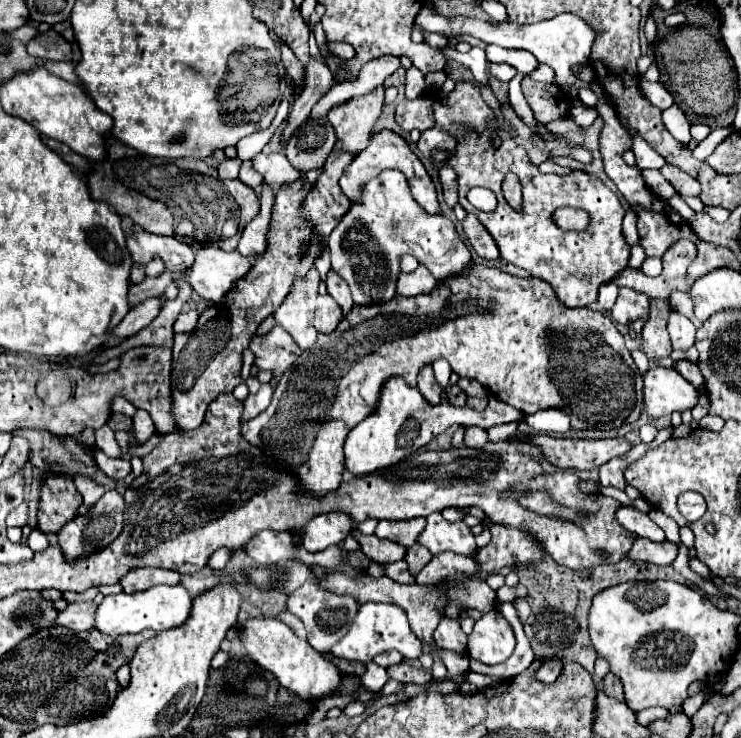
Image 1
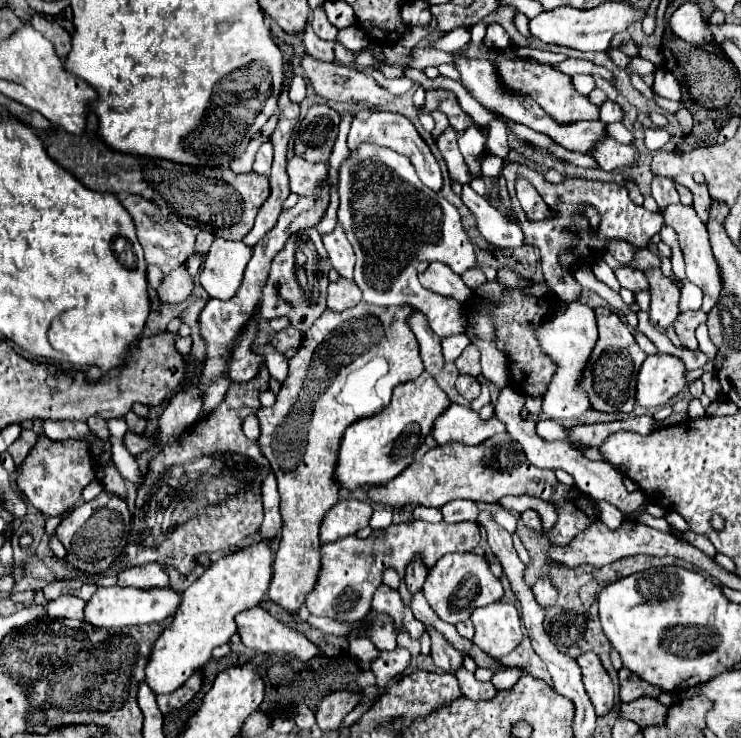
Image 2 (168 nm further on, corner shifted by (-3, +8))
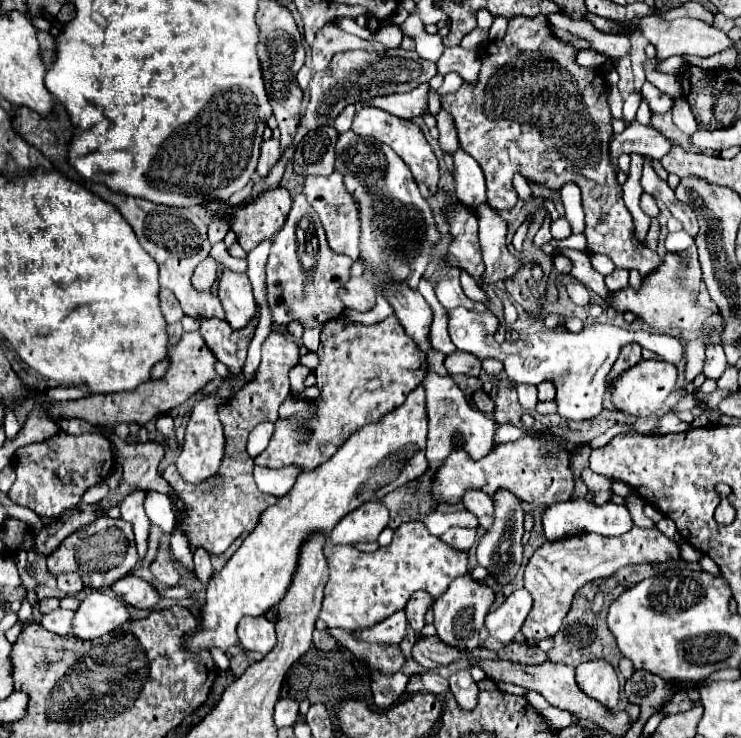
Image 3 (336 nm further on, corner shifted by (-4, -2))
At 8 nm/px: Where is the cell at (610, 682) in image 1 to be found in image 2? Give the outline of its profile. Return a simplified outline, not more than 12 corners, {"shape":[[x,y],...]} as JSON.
{"shape":[[628,668],[620,670],[620,700],[658,698],[662,690]]}

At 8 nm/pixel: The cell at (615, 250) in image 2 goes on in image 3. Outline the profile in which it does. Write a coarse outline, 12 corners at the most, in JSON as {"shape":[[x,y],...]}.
{"shape":[[545,16],[441,98],[491,208],[527,180],[583,194],[589,254],[641,278],[597,70]]}

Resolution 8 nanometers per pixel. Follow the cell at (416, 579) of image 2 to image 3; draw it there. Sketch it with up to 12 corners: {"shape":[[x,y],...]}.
{"shape":[[419,590],[407,602],[405,612],[411,628],[419,632],[425,626],[425,612],[433,598]]}

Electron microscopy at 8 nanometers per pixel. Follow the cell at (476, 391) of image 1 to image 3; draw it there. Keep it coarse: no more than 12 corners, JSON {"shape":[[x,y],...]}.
{"shape":[[467,352],[445,358],[449,374],[479,376],[481,360]]}

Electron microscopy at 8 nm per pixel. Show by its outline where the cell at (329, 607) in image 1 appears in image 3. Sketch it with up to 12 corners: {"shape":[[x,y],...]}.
{"shape":[[423,522],[371,554],[333,546],[319,618],[363,630],[417,590],[441,596],[469,552]]}

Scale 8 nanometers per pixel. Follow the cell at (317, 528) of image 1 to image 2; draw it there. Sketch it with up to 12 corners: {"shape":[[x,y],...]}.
{"shape":[[340,500],[320,526],[320,540],[352,536],[368,526],[372,506]]}

